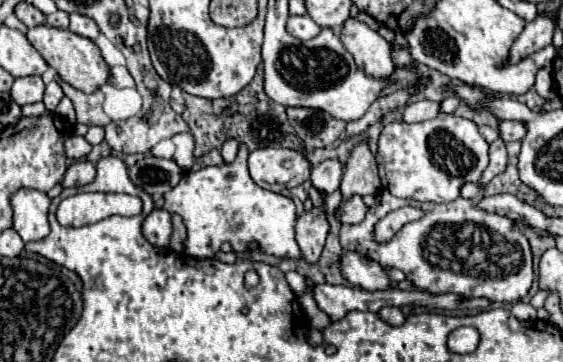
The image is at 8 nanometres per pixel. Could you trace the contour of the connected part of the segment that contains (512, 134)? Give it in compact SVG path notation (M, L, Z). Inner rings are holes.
M502 120L500 122L500 136L502 136L504 142L518 142L526 136L526 124L524 122Z

